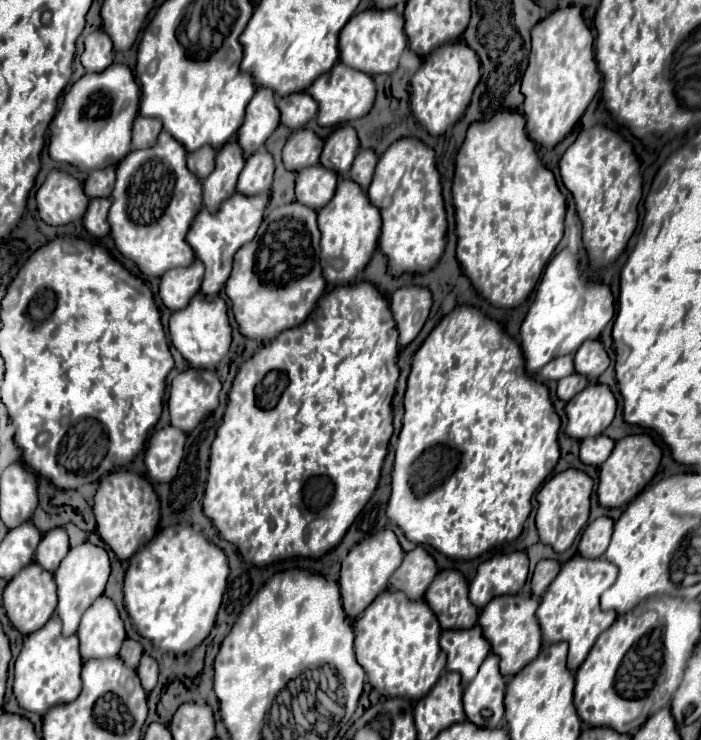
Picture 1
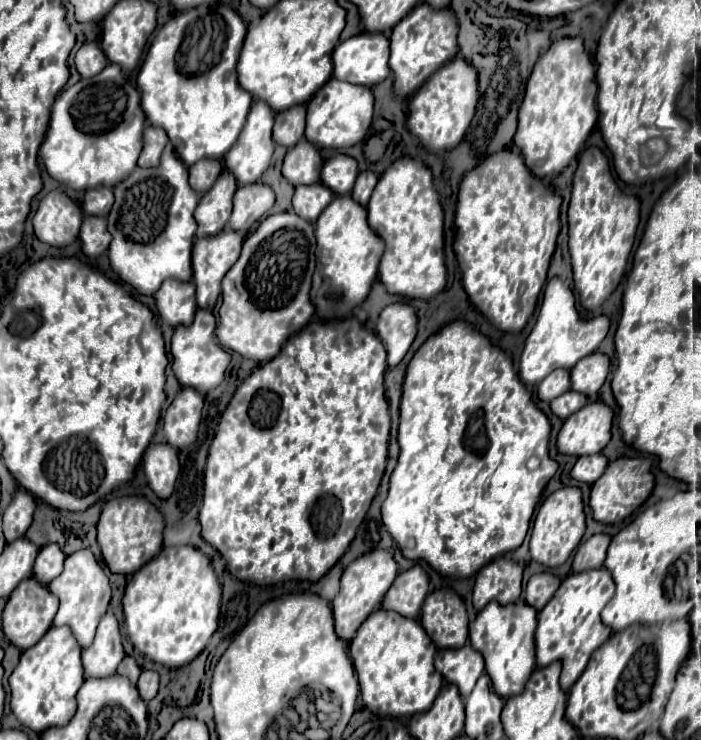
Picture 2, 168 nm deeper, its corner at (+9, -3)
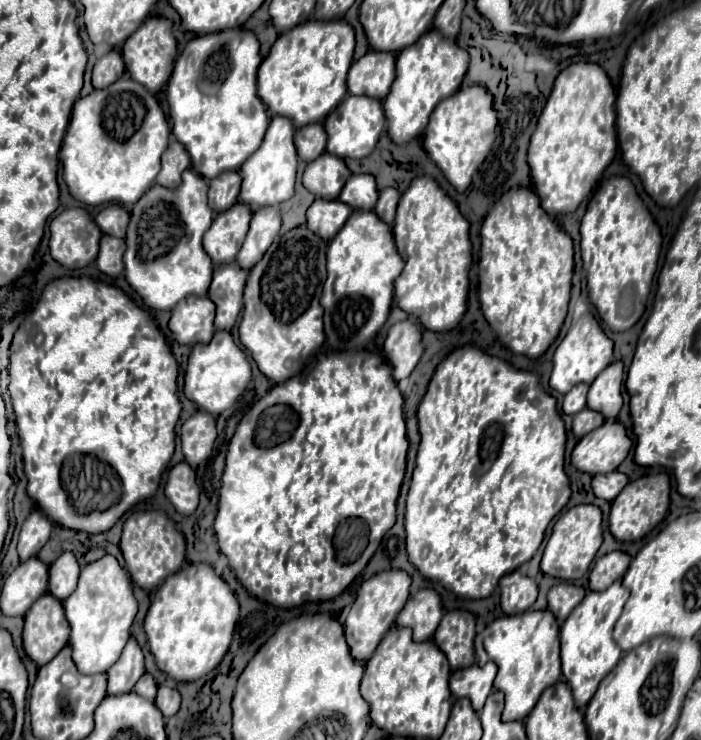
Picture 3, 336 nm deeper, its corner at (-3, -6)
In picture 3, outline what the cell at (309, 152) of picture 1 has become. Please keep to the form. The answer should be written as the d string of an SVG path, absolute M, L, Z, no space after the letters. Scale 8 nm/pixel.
M324 152L320 158L308 164L302 182L316 198L336 200L340 196L340 190L344 188L344 182L350 178L350 174L352 172L348 170L342 158L336 158L334 154Z

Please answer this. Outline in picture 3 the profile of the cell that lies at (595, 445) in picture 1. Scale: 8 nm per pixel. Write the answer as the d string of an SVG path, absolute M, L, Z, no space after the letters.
M622 472L598 474L598 476L592 478L592 490L598 498L602 498L606 502L612 502L628 482L630 482L628 476L622 474Z

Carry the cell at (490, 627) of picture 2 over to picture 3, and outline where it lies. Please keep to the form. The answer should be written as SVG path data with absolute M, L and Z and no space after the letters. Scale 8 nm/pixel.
M528 610L528 612L524 612L524 614L514 614L514 616L496 618L492 624L486 626L486 630L484 630L484 632L478 636L478 640L476 640L476 662L482 666L482 664L488 662L488 660L492 660L492 662L498 666L498 674L496 674L496 680L494 680L494 688L500 690L500 692L504 692L504 700L506 700L504 710L502 710L502 722L514 722L514 720L520 720L520 722L522 722L522 720L526 720L526 716L532 712L532 706L536 706L540 694L542 694L548 686L554 686L554 684L560 680L560 676L562 676L562 670L560 670L560 626L558 626L554 614L552 614L550 610Z

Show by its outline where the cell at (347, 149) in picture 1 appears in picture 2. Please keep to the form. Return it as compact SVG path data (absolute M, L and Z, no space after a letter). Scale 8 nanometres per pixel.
M340 153L324 161L322 183L330 187L336 195L350 195L356 175L358 175L358 163L350 155Z

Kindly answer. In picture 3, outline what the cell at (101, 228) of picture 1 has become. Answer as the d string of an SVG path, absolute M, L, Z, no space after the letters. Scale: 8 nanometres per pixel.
M108 234L102 236L100 254L98 254L98 260L96 260L100 272L110 276L110 278L118 278L124 272L124 262L122 262L124 250L126 250L124 240L112 238Z

